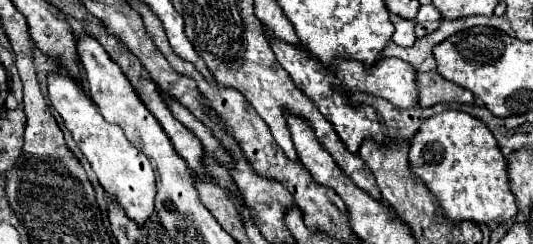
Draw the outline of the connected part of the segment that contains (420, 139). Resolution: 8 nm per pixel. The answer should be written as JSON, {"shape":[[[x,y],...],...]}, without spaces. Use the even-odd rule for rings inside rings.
{"shape":[[[445,110],[421,124],[411,140],[409,162],[415,176],[437,196],[445,216],[451,220],[471,220],[475,224],[507,222],[517,216],[515,196],[509,188],[507,164],[489,128],[457,110]]]}

